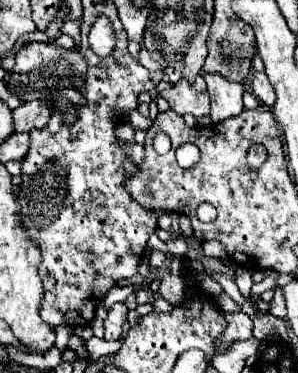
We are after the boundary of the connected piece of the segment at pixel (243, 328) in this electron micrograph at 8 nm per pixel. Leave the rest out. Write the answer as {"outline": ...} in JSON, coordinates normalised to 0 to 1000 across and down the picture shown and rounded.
{"outline":[[[752,842],[765,858],[758,895],[745,895],[745,928],[772,933],[792,912],[846,906],[846,858],[826,842]]]}

